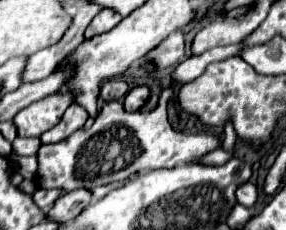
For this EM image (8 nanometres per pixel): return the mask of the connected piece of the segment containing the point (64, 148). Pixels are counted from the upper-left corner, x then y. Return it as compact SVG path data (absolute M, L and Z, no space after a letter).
M170 85L161 93L159 104L149 112L125 112L121 102L107 102L91 128L79 128L73 132L73 136L55 144L43 144L39 148L39 170L35 174L35 184L45 190L61 188L61 192L67 194L77 188L123 182L155 168L173 168L215 150L219 146L215 136L191 136L171 128L167 120L167 104L174 95L175 87Z

